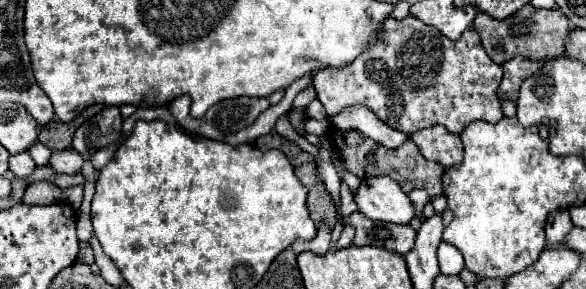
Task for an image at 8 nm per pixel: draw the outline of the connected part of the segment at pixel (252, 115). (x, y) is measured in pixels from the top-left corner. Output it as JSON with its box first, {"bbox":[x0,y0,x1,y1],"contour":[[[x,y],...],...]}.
{"bbox":[168,96,270,140],"contour":[[[178,96],[176,100],[172,100],[168,104],[168,110],[172,112],[172,116],[176,118],[176,122],[198,136],[210,138],[210,140],[224,140],[224,136],[234,136],[236,132],[248,128],[250,124],[254,124],[254,120],[258,118],[260,112],[264,112],[266,108],[270,108],[268,98],[248,98],[248,96],[240,96],[240,98],[230,98],[230,100],[222,100],[214,106],[208,108],[208,112],[202,118],[192,118],[190,116],[190,98],[188,96]]]}

